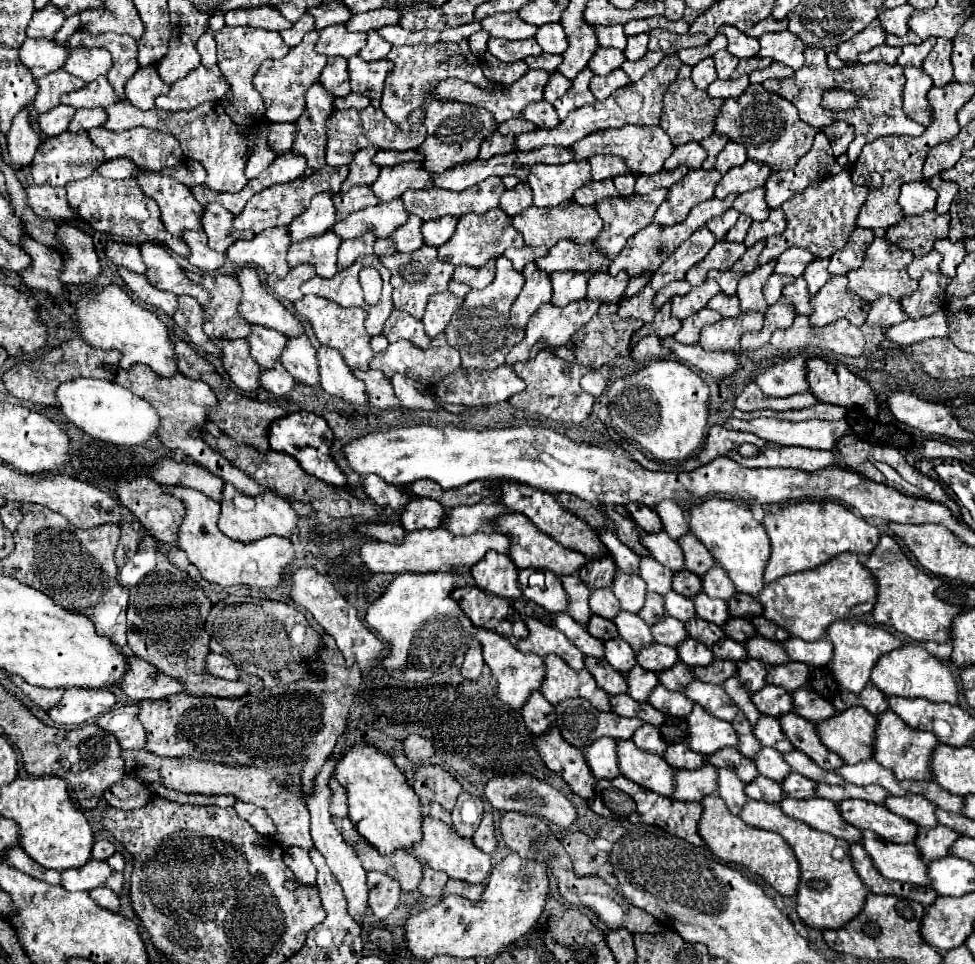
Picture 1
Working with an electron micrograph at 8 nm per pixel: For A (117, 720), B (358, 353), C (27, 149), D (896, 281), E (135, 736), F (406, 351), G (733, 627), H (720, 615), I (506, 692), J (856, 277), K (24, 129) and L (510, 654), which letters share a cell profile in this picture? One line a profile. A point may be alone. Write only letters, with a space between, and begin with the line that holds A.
A E
B
C K
D J
F
G
H
I L

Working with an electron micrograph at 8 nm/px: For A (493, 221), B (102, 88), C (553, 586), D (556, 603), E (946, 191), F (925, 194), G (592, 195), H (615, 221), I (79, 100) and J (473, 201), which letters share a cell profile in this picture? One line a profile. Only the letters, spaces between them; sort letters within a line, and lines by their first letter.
A
B I
C D
E
F
G
H
J

